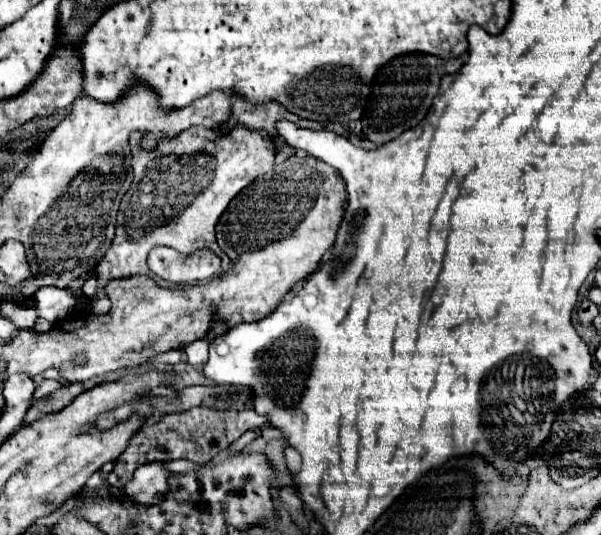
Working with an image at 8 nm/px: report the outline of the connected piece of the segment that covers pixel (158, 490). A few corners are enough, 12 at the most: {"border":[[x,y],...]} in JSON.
{"border":[[164,463],[138,467],[126,483],[136,503],[160,503],[170,491],[172,471]]}

